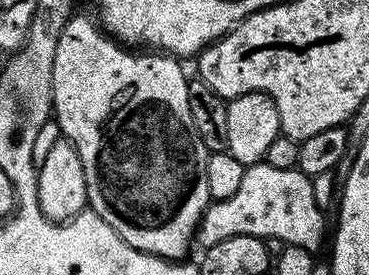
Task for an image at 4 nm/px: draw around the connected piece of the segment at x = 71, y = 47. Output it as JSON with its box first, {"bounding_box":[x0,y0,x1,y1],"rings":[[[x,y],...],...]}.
{"bounding_box":[52,16,212,259],"rings":[[[71,16],[70,21],[64,27],[64,35],[60,35],[60,43],[56,43],[56,59],[52,63],[52,106],[53,120],[57,121],[61,136],[73,145],[80,155],[80,163],[84,167],[84,179],[86,180],[86,199],[89,208],[93,209],[112,231],[116,231],[132,247],[136,247],[145,253],[151,253],[157,257],[167,259],[182,259],[190,249],[190,241],[195,240],[198,224],[206,214],[206,209],[212,200],[208,189],[208,163],[211,154],[207,153],[196,127],[192,123],[192,110],[188,107],[188,87],[190,81],[182,70],[183,62],[179,58],[171,57],[161,51],[135,51],[125,44],[119,43],[105,32],[93,16]]]}

